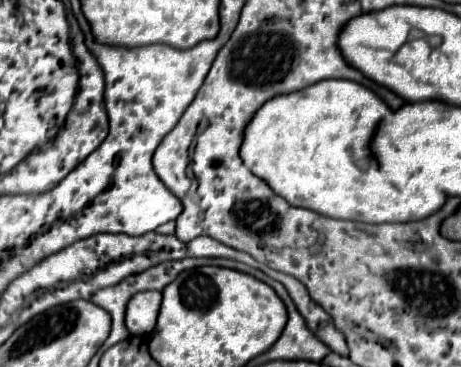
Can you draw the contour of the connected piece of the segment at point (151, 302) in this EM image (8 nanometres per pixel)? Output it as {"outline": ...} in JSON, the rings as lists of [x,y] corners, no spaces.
{"outline":[[[147,290],[135,294],[127,304],[125,324],[133,336],[147,336],[155,328],[157,312],[161,306],[161,292]]]}

